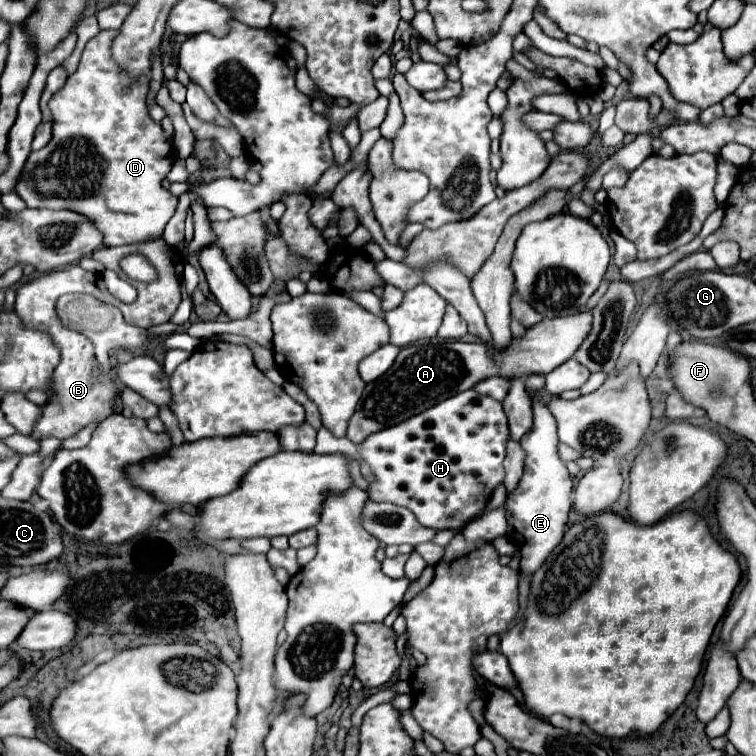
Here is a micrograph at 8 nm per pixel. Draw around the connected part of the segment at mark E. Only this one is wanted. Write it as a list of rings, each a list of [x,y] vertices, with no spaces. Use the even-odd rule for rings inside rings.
[[[533,403],[535,421],[531,431],[521,439],[521,447],[525,451],[523,477],[519,487],[505,501],[505,517],[509,523],[509,531],[517,531],[517,545],[521,547],[521,571],[531,575],[535,573],[545,559],[553,553],[553,549],[561,543],[569,511],[571,511],[571,493],[573,479],[565,467],[565,463],[557,455],[557,425],[553,423],[553,415],[541,407],[541,403]]]

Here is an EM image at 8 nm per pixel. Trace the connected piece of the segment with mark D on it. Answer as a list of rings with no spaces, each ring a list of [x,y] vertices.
[[[111,29],[111,31],[101,31],[97,37],[93,37],[85,51],[83,51],[83,57],[81,57],[81,63],[77,67],[77,71],[73,75],[69,75],[67,83],[63,89],[59,89],[51,101],[49,101],[49,109],[51,109],[51,115],[53,115],[53,137],[51,141],[39,149],[39,151],[31,151],[29,159],[25,161],[25,167],[17,179],[17,185],[15,185],[15,191],[17,195],[27,203],[27,207],[33,207],[33,209],[39,209],[39,207],[45,207],[45,209],[53,209],[53,211],[59,211],[59,209],[73,209],[75,213],[87,217],[103,235],[103,245],[107,247],[117,247],[117,245],[129,245],[129,243],[139,243],[139,241],[145,241],[149,237],[161,237],[163,235],[163,229],[167,225],[167,221],[173,217],[175,213],[175,207],[177,207],[177,197],[173,197],[165,187],[161,187],[161,181],[167,177],[167,173],[171,171],[171,165],[173,165],[173,159],[175,157],[169,157],[169,153],[173,153],[173,145],[167,137],[167,133],[163,131],[161,123],[155,123],[149,113],[147,113],[147,103],[145,103],[145,93],[149,91],[149,77],[139,77],[139,79],[131,79],[117,63],[113,63],[113,55],[111,55],[111,43],[113,39],[117,37],[119,31]]]

